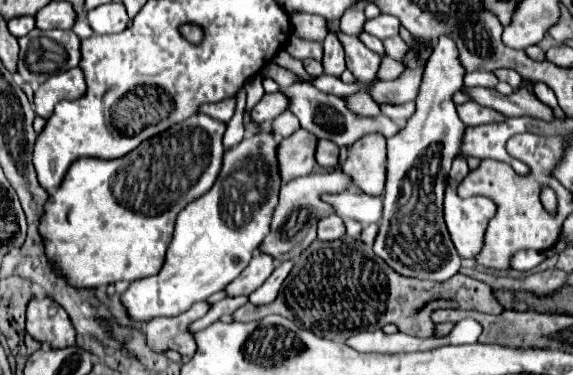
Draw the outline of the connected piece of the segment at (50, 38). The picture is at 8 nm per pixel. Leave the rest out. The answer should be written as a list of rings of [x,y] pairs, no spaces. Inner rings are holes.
[[[35,28],[27,36],[19,38],[19,46],[21,46],[21,52],[19,52],[19,62],[17,62],[17,74],[25,82],[35,84],[35,86],[45,82],[53,74],[61,74],[61,72],[75,68],[81,60],[81,40],[71,30],[41,32]]]

